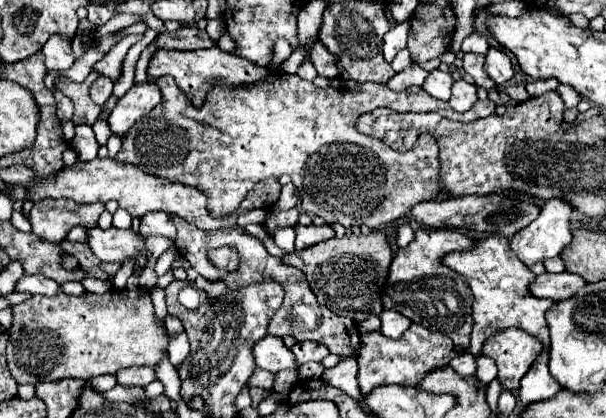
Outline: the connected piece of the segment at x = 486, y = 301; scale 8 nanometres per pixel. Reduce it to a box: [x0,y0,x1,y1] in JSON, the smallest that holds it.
[441,236,553,356]

